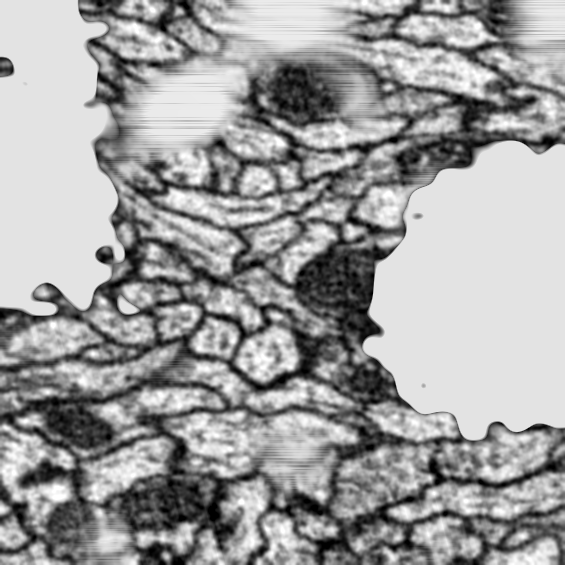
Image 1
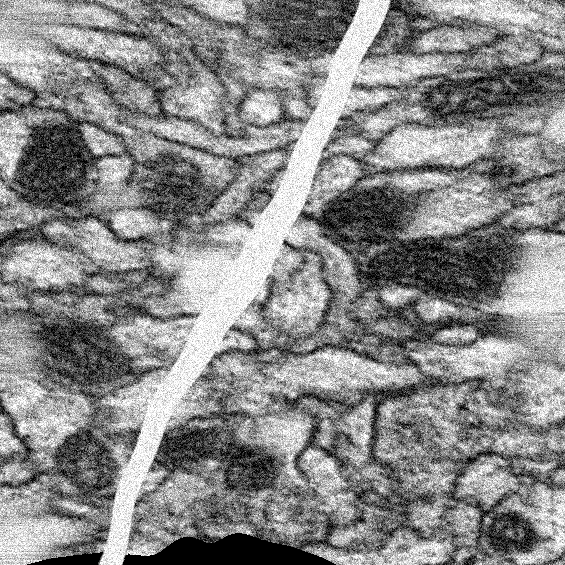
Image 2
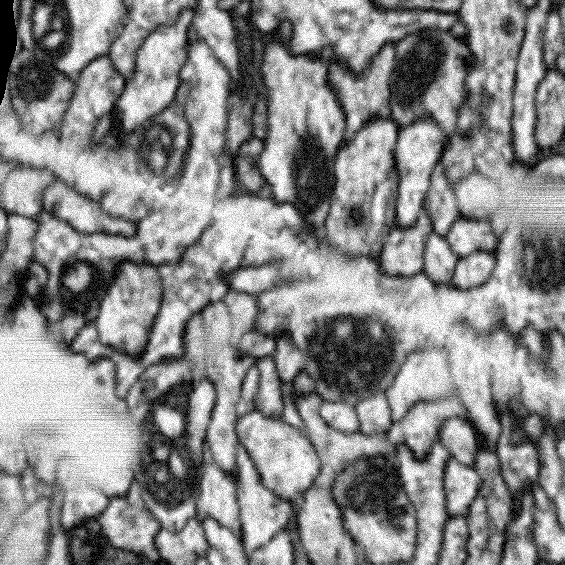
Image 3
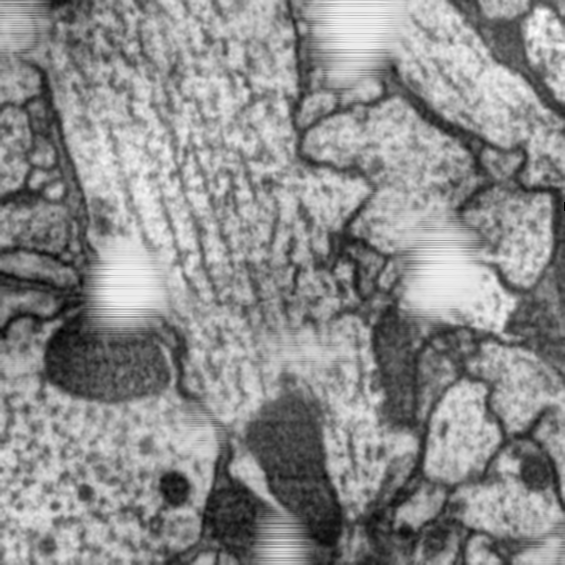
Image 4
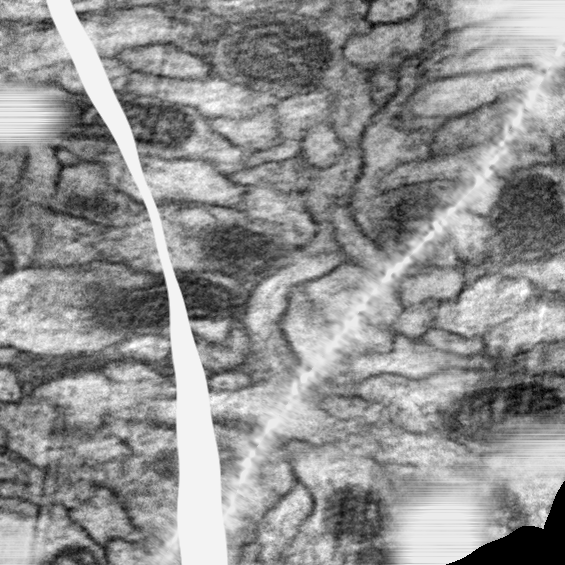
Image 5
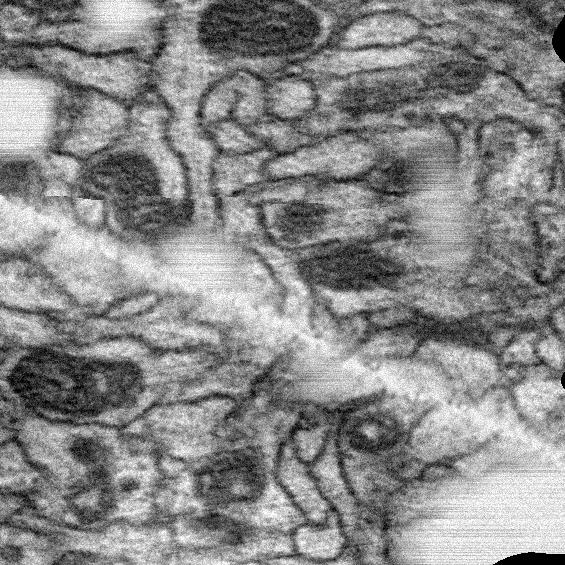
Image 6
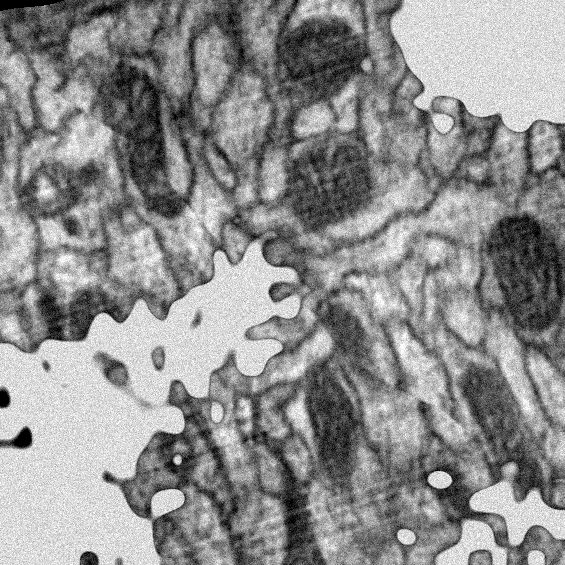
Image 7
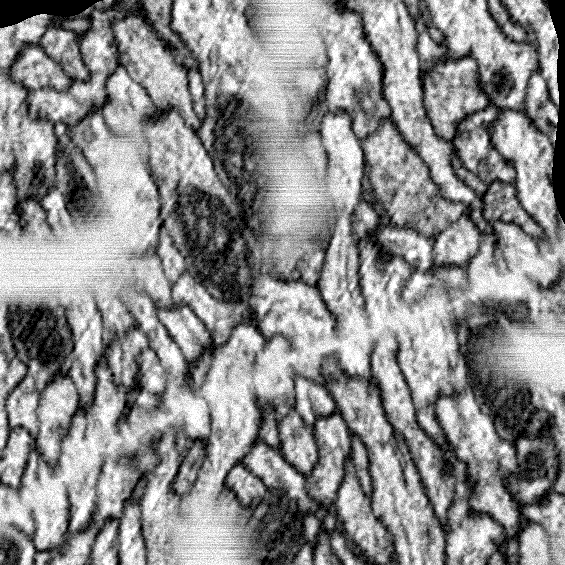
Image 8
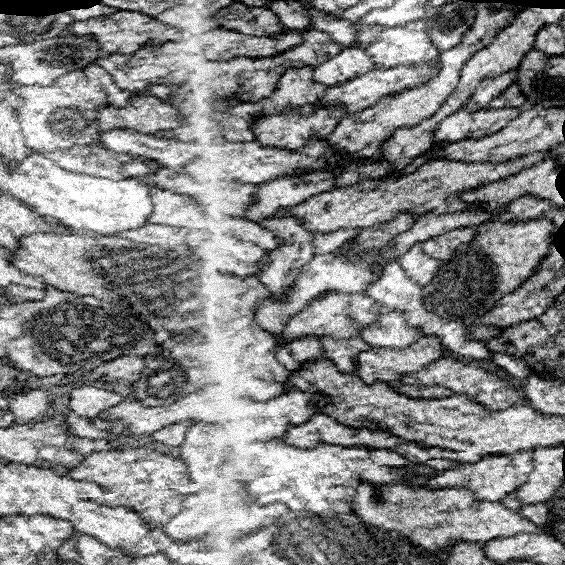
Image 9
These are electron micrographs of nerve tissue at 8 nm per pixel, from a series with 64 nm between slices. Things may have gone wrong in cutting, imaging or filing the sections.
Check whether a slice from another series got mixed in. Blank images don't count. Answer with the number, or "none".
4

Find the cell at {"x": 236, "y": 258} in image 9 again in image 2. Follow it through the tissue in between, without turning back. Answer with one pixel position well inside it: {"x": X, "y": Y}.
{"x": 254, "y": 172}

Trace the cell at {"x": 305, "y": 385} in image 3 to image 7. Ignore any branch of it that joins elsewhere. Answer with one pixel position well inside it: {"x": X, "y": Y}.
{"x": 281, "y": 137}

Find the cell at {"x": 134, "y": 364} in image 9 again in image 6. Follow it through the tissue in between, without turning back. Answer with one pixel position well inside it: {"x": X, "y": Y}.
{"x": 386, "y": 319}

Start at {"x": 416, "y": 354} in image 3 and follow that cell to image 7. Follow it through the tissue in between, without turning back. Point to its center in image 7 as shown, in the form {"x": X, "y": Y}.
{"x": 404, "y": 145}

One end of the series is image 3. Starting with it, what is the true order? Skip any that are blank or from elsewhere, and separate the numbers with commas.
3, 6, 7, 5, 2, 1, 8, 9

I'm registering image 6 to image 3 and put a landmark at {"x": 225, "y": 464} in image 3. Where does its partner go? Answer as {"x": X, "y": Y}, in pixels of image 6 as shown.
{"x": 58, "y": 325}

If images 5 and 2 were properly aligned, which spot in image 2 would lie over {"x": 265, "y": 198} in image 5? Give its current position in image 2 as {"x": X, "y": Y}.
{"x": 337, "y": 165}

